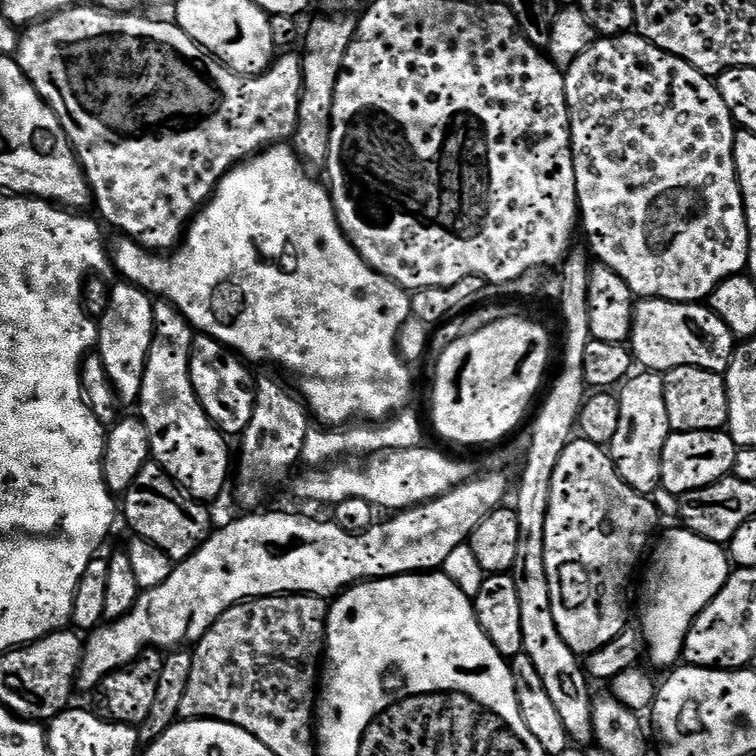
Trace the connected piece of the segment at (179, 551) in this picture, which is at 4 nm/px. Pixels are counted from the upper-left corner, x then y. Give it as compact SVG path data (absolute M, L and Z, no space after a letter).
M154 462L138 470L138 478L122 496L122 516L141 540L150 542L162 550L173 562L190 558L208 541L213 531L212 516L201 501L192 499L183 488L177 486Z

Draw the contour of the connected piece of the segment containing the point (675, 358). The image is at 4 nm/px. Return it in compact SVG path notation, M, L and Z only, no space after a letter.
M645 299L639 305L638 318L632 321L630 347L638 354L645 369L666 373L671 368L689 364L702 370L725 373L738 341L731 330L703 303L672 303L669 300Z

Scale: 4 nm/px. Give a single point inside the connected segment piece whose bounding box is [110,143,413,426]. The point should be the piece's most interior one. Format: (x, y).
(264, 267)

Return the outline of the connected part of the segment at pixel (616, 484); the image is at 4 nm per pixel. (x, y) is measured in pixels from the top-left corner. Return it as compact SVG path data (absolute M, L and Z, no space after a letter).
M573 438L566 446L566 450L562 450L562 458L558 458L558 466L554 466L554 478L550 482L550 510L546 514L546 578L550 578L550 606L554 606L554 623L558 626L558 634L562 634L566 646L570 646L570 650L574 650L577 656L588 657L594 650L606 646L606 642L614 642L614 638L618 638L618 634L622 634L624 629L629 627L628 587L632 584L632 567L640 559L641 561L645 559L646 549L657 535L656 523L661 523L661 520L655 503L645 493L635 492L621 478L611 455L601 445L583 438Z

